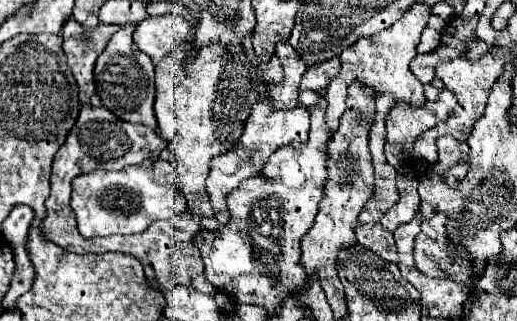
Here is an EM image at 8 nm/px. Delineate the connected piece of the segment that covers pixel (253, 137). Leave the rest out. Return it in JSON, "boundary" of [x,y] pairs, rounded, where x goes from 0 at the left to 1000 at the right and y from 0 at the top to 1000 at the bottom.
{"boundary":[[[516,305],[497,318],[485,343],[485,368],[478,374],[478,393],[470,405],[470,424],[466,424],[462,449],[451,467],[443,467],[439,480],[412,492],[408,542],[400,555],[400,598],[404,598],[404,623],[408,623],[408,642],[412,642],[416,679],[435,698],[439,679],[443,679],[439,636],[435,636],[439,604],[474,555],[499,548],[516,492],[520,492],[520,474],[532,474],[540,455],[551,455],[551,449],[563,449],[563,442],[590,442],[594,436],[594,405],[598,405],[598,368],[594,368],[590,336],[532,349]]]}

